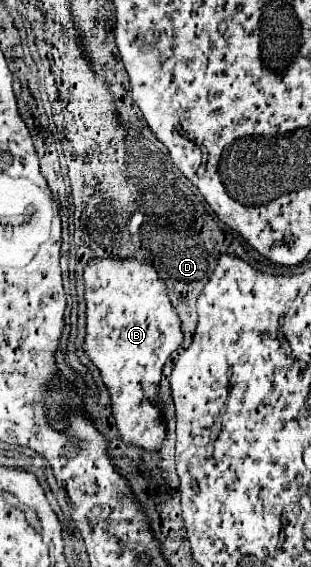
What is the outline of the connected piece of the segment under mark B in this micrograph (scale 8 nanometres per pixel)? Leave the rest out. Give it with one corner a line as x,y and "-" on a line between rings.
92,259
84,267
86,339
82,351
96,363
112,399
116,429
126,445
156,453
166,435
162,399
158,395
162,367
182,341
182,321
168,299
158,271
138,259

